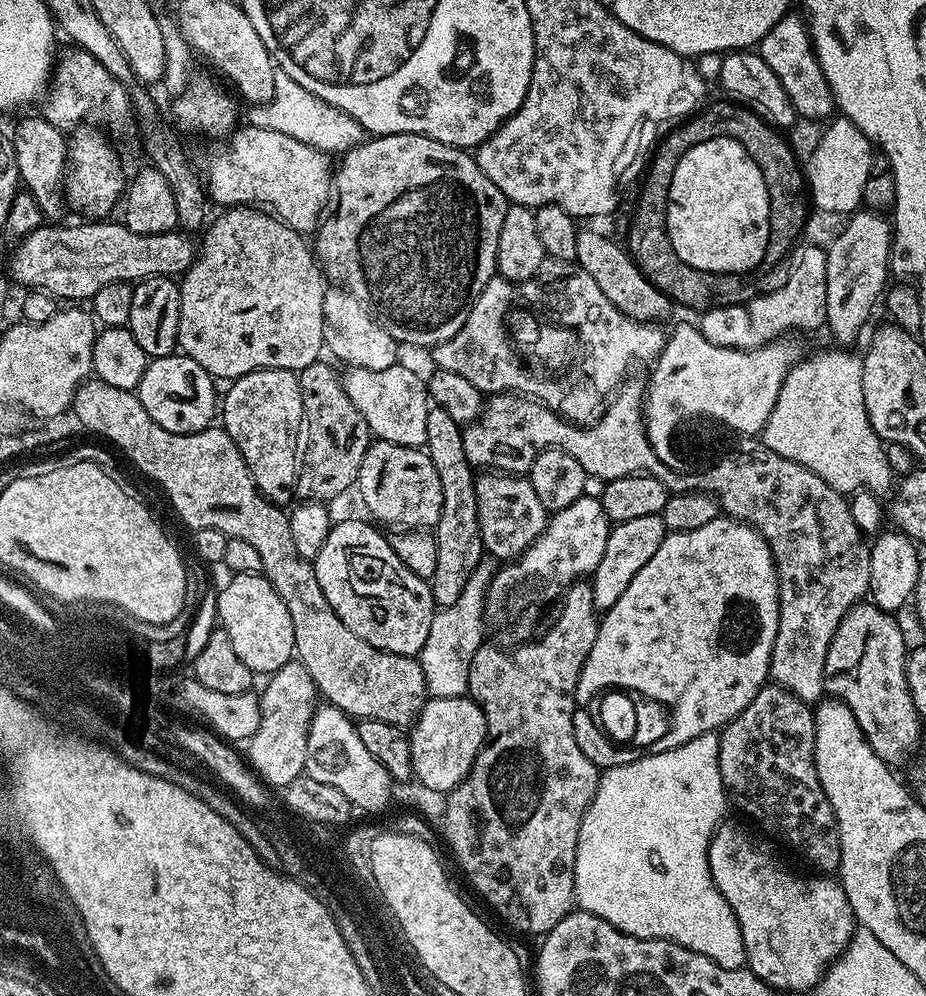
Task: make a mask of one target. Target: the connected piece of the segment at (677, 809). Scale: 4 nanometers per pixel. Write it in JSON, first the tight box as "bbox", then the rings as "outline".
{"bbox":[574,732,746,968],"outline":[[[703,732],[682,746],[671,748],[665,752],[659,750],[653,752],[653,756],[641,754],[639,758],[626,766],[614,766],[601,771],[596,793],[582,818],[582,826],[578,830],[578,846],[574,858],[575,907],[579,911],[589,912],[606,922],[610,922],[610,926],[614,926],[619,932],[624,932],[627,936],[637,936],[639,940],[668,940],[672,944],[689,948],[706,958],[710,958],[723,968],[743,968],[746,961],[744,959],[742,930],[738,926],[738,918],[734,914],[730,902],[726,902],[726,898],[722,898],[722,894],[710,874],[710,866],[708,865],[708,843],[712,841],[712,835],[715,834],[716,829],[725,819],[726,789],[722,782],[722,770],[720,769],[719,735],[716,732]]]}

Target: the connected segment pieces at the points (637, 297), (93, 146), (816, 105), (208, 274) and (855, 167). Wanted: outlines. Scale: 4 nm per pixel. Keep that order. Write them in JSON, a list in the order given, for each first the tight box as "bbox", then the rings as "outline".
[{"bbox":[575,231,674,322],"outline":[[[578,231],[578,254],[575,263],[580,270],[590,274],[590,277],[598,282],[602,293],[610,298],[610,302],[631,319],[664,322],[668,311],[674,308],[673,301],[644,277],[642,270],[633,262],[627,251],[621,245],[619,248],[610,237],[603,236],[600,232]]]},{"bbox":[64,126,126,218],"outline":[[[81,126],[71,133],[68,143],[68,170],[64,178],[64,195],[69,209],[81,212],[84,218],[108,218],[112,207],[121,203],[126,191],[126,176],[124,168],[120,165],[120,156],[116,148],[103,136],[101,129],[96,126]]]},{"bbox":[758,15,833,121],"outline":[[[803,15],[783,16],[778,26],[774,26],[774,30],[770,30],[770,34],[760,40],[758,51],[766,66],[770,66],[774,74],[778,74],[778,82],[782,82],[786,94],[791,98],[797,117],[827,121],[833,115],[832,91],[826,82],[826,74],[822,74],[822,66],[816,57],[816,47],[812,45],[812,36],[808,33]]]},{"bbox":[178,206,326,382],"outline":[[[228,206],[216,221],[207,225],[203,233],[204,245],[201,243],[198,248],[198,255],[187,268],[183,276],[179,277],[180,285],[180,313],[178,314],[178,348],[183,355],[194,358],[198,366],[202,366],[213,378],[224,379],[224,382],[231,382],[250,374],[259,368],[281,368],[299,373],[306,366],[317,363],[321,359],[320,352],[325,351],[324,331],[322,330],[322,302],[324,301],[324,290],[326,277],[303,235],[286,226],[277,216],[269,214],[256,206]]]},{"bbox":[806,114,874,214],"outline":[[[842,114],[837,115],[828,126],[829,128],[817,138],[816,145],[813,146],[812,153],[808,156],[808,164],[806,160],[806,187],[810,193],[811,203],[815,207],[817,204],[824,212],[851,214],[864,204],[866,178],[870,178],[872,173],[874,145],[866,138],[866,134],[862,134],[862,130],[858,130],[858,126],[854,126],[854,122],[850,122]]]}]

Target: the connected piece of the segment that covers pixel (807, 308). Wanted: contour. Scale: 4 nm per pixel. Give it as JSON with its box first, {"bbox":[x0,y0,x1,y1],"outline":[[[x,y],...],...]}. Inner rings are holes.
{"bbox":[699,244,827,350],"outline":[[[816,244],[797,247],[796,265],[781,288],[771,290],[747,300],[744,304],[731,304],[725,308],[709,308],[699,313],[700,333],[714,346],[726,346],[738,350],[754,350],[781,339],[791,328],[800,332],[823,329],[826,324],[826,258],[827,251]]]}

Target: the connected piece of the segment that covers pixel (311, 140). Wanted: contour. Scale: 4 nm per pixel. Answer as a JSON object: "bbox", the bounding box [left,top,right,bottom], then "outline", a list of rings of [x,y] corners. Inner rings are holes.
{"bbox":[247,70,366,154],"outline":[[[277,70],[274,74],[274,98],[270,102],[258,104],[247,109],[247,123],[262,130],[276,130],[278,134],[286,134],[304,142],[306,146],[314,146],[314,150],[329,154],[343,154],[363,144],[366,139],[364,128],[350,114],[322,102],[306,86],[298,86],[290,74]]]}

